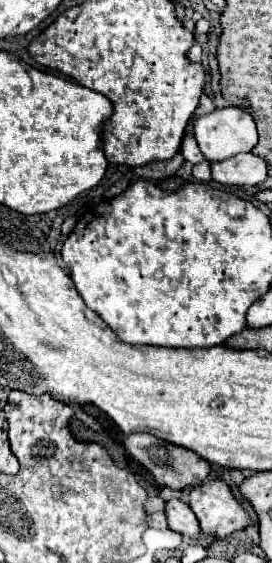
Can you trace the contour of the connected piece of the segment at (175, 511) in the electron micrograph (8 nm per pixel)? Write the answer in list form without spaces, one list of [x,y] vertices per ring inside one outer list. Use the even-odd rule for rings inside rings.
[[[170,499],[170,501],[166,501],[166,519],[168,519],[168,527],[172,531],[182,533],[186,537],[200,539],[198,519],[192,513],[192,509],[188,507],[188,503],[184,503],[182,499]]]

